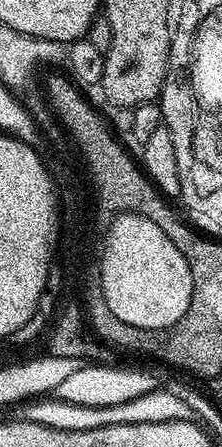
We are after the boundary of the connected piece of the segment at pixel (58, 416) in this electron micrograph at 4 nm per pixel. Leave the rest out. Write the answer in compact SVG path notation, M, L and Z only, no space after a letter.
M154 388L143 396L135 396L135 400L127 400L123 404L110 406L84 406L66 402L64 406L34 407L25 411L28 422L40 426L50 426L56 430L94 430L115 424L159 424L160 422L197 422L198 417L177 396L173 396L167 388Z

